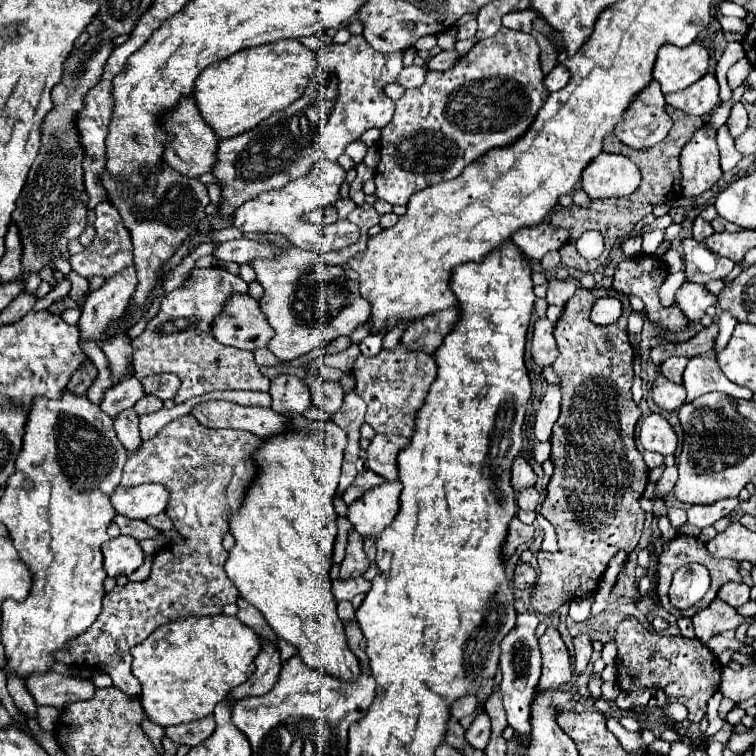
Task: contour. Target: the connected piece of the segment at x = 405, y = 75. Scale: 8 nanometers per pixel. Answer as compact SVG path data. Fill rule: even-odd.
M406 66L400 76L396 78L396 82L402 86L402 88L420 88L424 84L424 78L426 78L426 68L424 66Z

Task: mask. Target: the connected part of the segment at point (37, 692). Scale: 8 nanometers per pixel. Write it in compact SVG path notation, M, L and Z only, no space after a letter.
M50 670L48 674L36 674L36 678L28 678L26 690L34 696L38 706L64 708L84 698L90 700L96 688L90 680L78 680Z

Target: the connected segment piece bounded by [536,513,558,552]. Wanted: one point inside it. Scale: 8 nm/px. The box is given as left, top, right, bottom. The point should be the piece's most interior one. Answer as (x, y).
(549, 544)

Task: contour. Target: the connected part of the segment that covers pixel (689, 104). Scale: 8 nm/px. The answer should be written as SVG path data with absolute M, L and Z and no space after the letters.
M706 74L704 78L700 78L698 82L694 82L692 86L680 92L666 94L666 104L678 110L684 110L686 114L694 114L694 116L710 114L718 106L718 102L720 102L718 82L714 74Z

